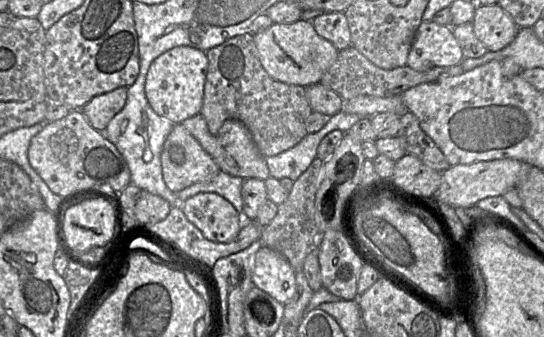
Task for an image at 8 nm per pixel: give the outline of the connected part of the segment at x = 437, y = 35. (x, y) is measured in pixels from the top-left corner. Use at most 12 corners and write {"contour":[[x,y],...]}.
{"contour":[[422,22],[407,65],[417,71],[463,59],[452,27]]}

